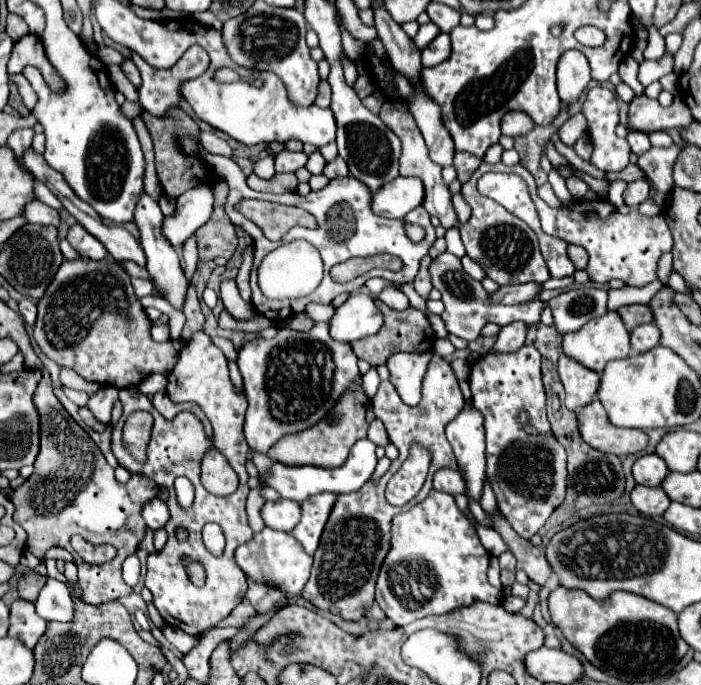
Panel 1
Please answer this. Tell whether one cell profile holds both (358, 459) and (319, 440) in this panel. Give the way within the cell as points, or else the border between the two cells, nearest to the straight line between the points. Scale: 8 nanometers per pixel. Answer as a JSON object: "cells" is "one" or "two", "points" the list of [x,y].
{"cells":"two","points":[[272,460],[281,461],[286,465],[315,465],[323,469],[333,469],[341,467],[346,462],[352,447],[360,439],[367,438]]}

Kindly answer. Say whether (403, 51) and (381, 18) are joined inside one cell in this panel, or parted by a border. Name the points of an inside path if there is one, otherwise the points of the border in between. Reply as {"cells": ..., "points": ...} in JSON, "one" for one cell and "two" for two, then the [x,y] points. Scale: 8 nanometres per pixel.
{"cells":"one","points":[[395,49]]}

